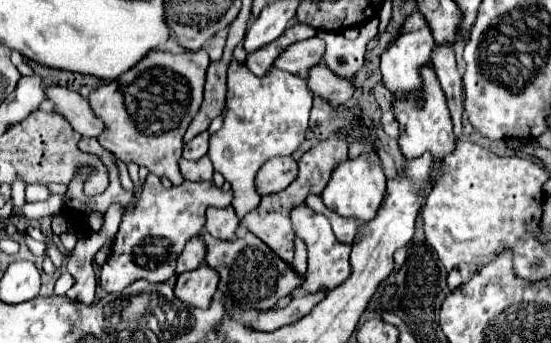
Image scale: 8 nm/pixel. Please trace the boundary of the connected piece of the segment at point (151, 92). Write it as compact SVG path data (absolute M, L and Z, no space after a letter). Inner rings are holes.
M202 49L186 55L154 51L118 79L98 87L88 99L94 115L104 123L98 143L124 163L146 167L150 173L170 179L172 185L184 183L178 169L184 145L182 137L188 123L200 109L200 99L204 93L202 77L206 75L208 65L210 57Z

